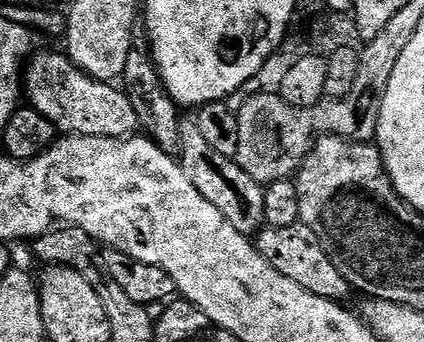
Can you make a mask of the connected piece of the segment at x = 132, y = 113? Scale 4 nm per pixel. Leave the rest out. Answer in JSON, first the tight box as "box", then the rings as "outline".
{"box":[25,53,140,138],"outline":[[[66,53],[38,54],[34,55],[33,61],[25,70],[25,98],[26,101],[27,98],[31,101],[28,102],[30,109],[45,116],[67,134],[129,138],[140,129],[137,108],[118,85],[102,82],[87,74]]]}

